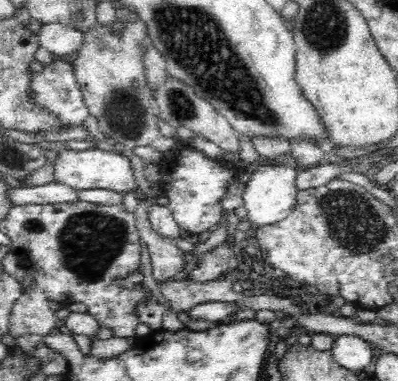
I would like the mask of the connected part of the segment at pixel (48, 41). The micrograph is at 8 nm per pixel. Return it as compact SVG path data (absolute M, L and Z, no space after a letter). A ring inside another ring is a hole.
M64 23L42 25L35 33L38 47L49 50L56 56L75 51L80 45L84 32Z

